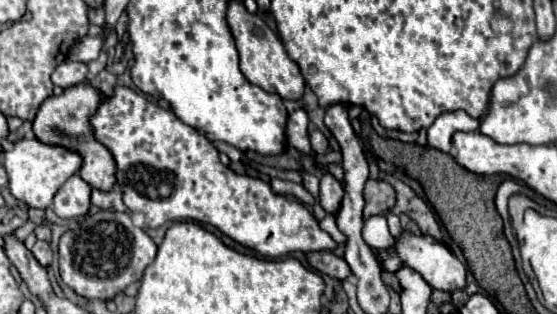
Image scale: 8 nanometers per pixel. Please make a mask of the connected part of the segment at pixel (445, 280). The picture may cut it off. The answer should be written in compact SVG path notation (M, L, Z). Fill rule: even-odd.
M402 230L402 234L398 238L394 238L394 252L378 250L376 258L378 258L378 264L384 272L396 274L398 270L402 270L402 266L412 268L436 290L454 292L454 290L460 290L466 286L464 264L442 242L436 242L432 236L422 236L422 234L414 234L412 230Z

